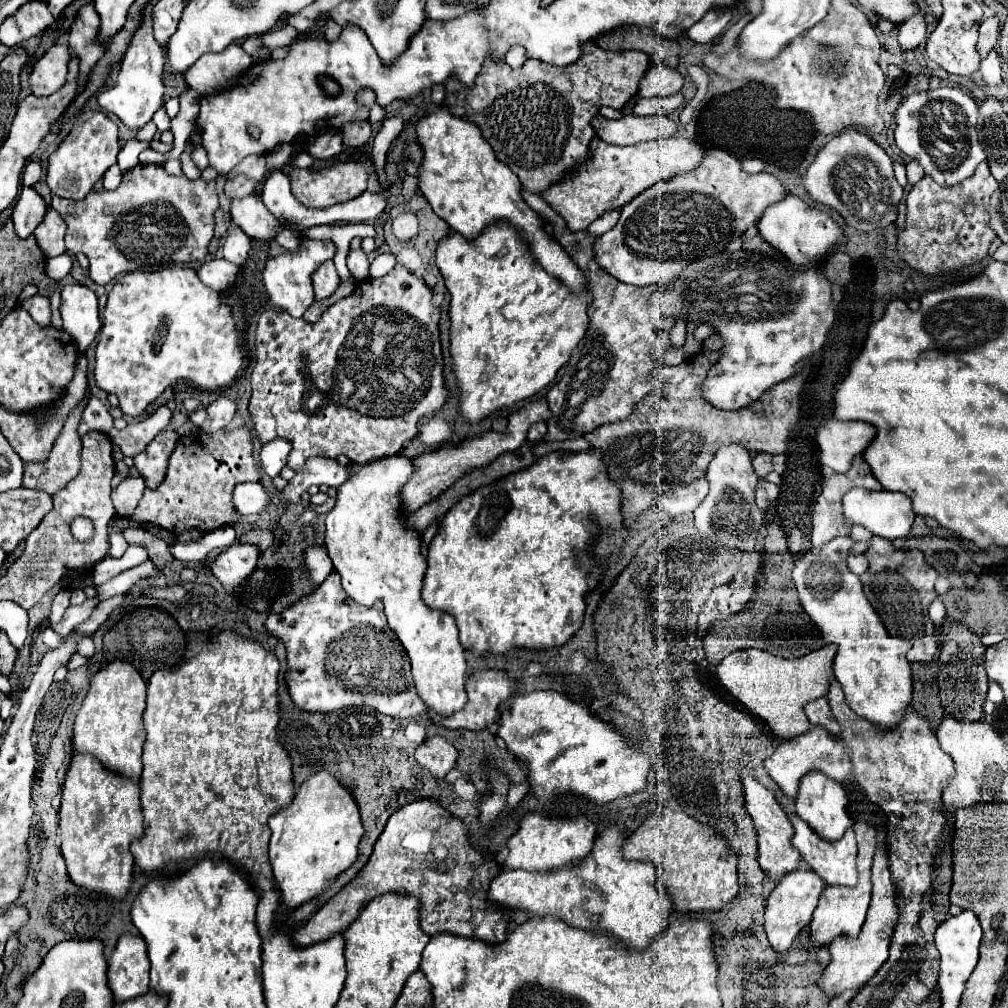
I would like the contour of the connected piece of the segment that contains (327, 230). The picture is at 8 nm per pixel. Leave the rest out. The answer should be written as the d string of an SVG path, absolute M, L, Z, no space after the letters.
M368 223L326 224L306 229L304 231L304 237L309 239L332 240L337 250L333 261L340 278L354 280L357 284L358 281L350 274L348 267L344 264L346 252L348 252L349 244L354 235L358 235L360 238L374 238L375 233L374 226Z

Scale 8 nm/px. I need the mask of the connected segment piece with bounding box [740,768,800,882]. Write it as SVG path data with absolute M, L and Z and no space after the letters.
M740 768L742 774L742 784L744 784L744 800L746 800L746 810L750 812L756 830L758 830L758 862L762 866L762 870L768 874L770 880L778 882L780 878L784 878L786 874L794 872L800 866L800 852L796 852L796 848L792 848L790 840L794 836L794 828L786 816L786 812L782 810L782 806L778 806L776 796L764 788L760 782L756 782L746 768Z

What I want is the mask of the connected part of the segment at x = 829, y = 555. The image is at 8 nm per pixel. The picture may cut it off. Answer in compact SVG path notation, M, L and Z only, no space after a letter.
M840 536L826 544L824 548L806 552L794 566L794 584L802 602L804 612L812 618L812 622L820 628L822 638L826 642L838 644L838 654L834 658L834 676L840 682L844 690L846 704L862 718L872 722L882 732L888 732L900 724L900 720L906 714L906 708L912 702L912 678L910 678L910 664L906 660L906 654L911 645L908 640L899 636L892 636L886 632L884 624L876 616L874 608L868 606L868 600L860 588L860 578L854 576L846 566L848 550L852 548L854 540L850 536Z

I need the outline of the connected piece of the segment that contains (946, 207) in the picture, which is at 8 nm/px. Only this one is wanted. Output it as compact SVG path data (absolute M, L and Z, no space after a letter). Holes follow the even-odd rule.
M986 162L978 164L974 176L950 188L938 186L930 176L924 176L906 198L906 228L898 234L900 258L924 276L942 276L984 260L996 238L988 214L988 202L996 188L998 182ZM962 202L968 204L966 212L960 208Z

